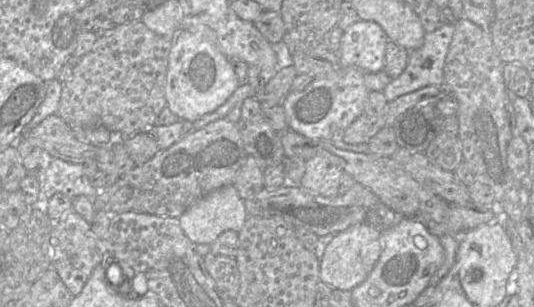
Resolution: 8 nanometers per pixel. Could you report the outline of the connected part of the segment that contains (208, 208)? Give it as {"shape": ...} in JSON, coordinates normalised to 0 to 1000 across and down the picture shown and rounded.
{"shape":[[[427,603],[369,651],[333,713],[341,749],[360,788],[393,798],[421,752],[448,756],[463,707],[457,651],[436,603]]]}

